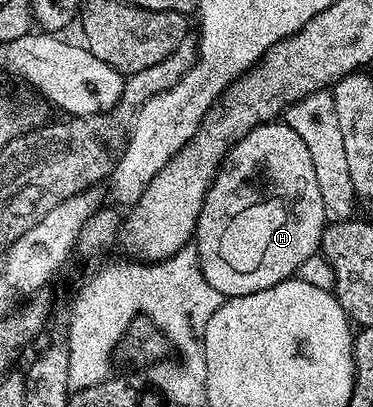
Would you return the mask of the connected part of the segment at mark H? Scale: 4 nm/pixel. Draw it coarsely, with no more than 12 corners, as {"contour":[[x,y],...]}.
{"contour":[[247,132],[196,223],[221,297],[293,279],[326,221],[306,142]]}

